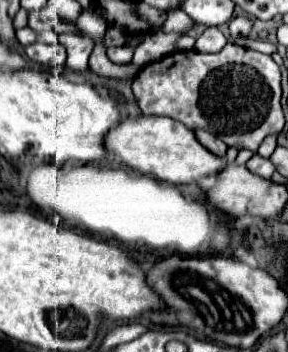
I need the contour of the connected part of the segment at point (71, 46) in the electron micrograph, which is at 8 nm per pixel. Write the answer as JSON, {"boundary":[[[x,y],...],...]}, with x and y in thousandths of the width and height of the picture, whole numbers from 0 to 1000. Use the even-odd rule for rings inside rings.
{"boundary":[[[215,97],[208,125],[236,148],[229,188],[264,205],[292,205],[306,193],[306,159],[319,148],[319,119],[306,108],[278,108],[257,97]]]}

